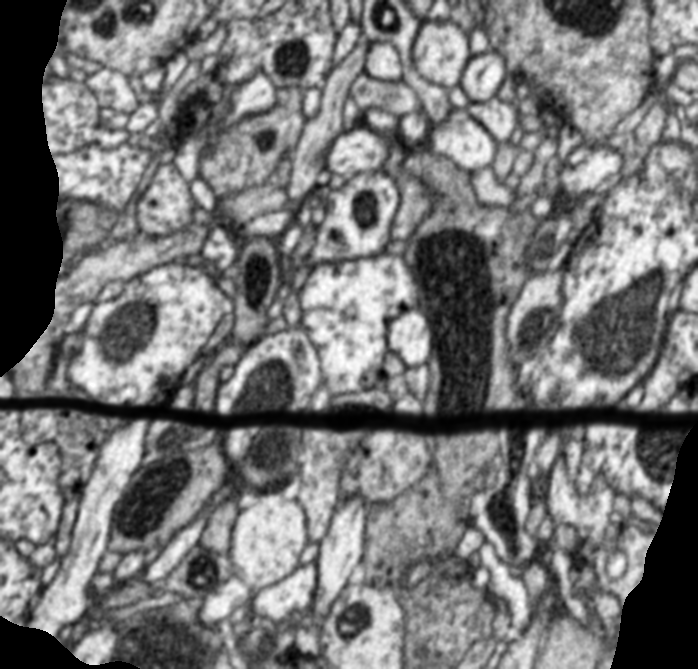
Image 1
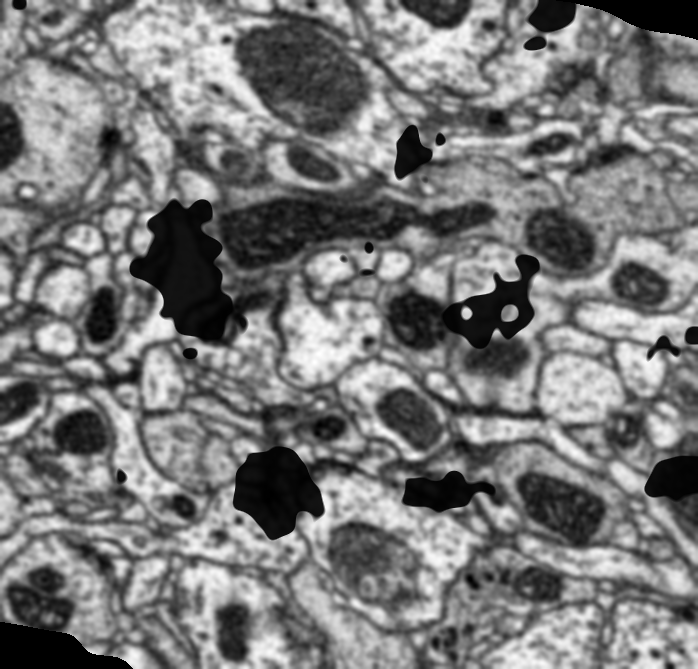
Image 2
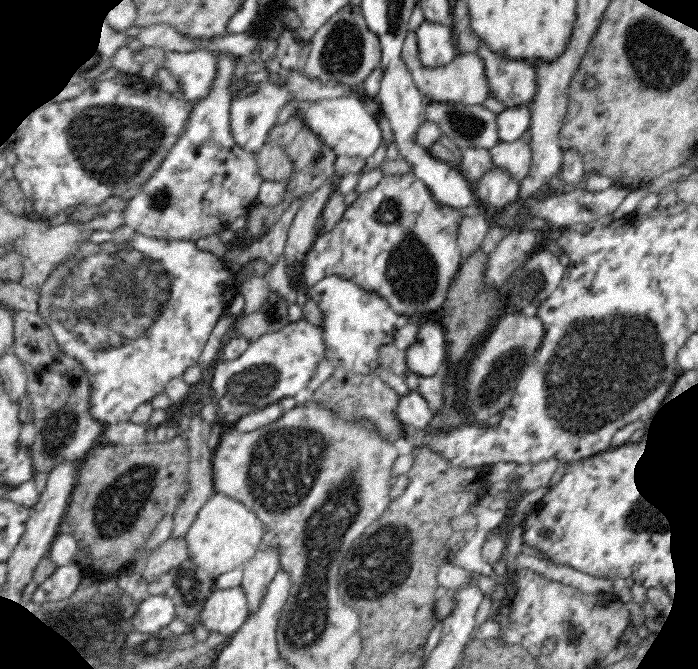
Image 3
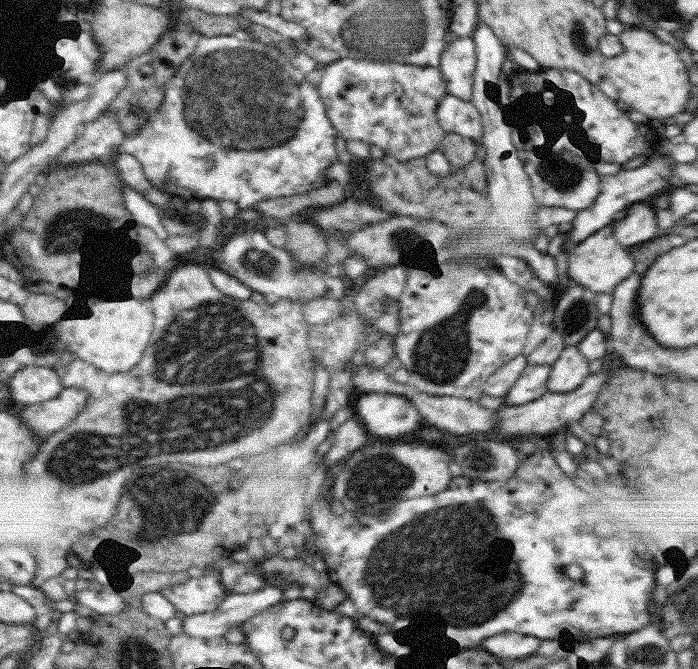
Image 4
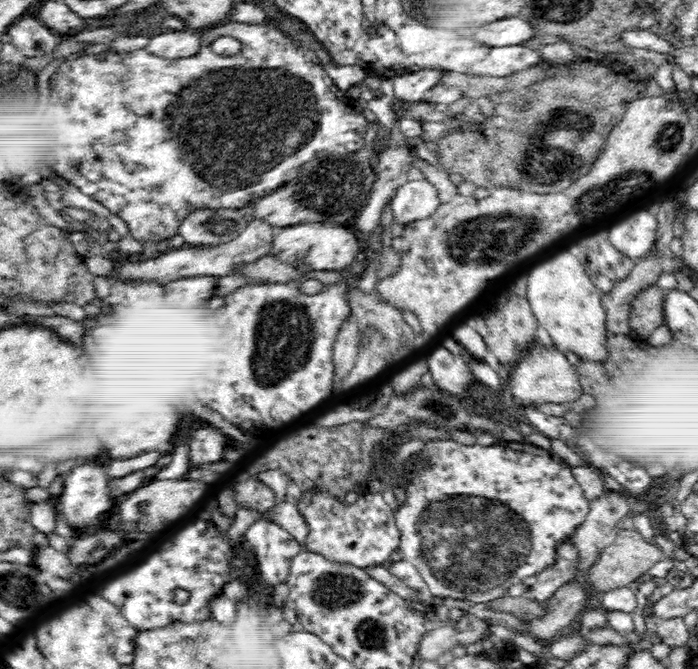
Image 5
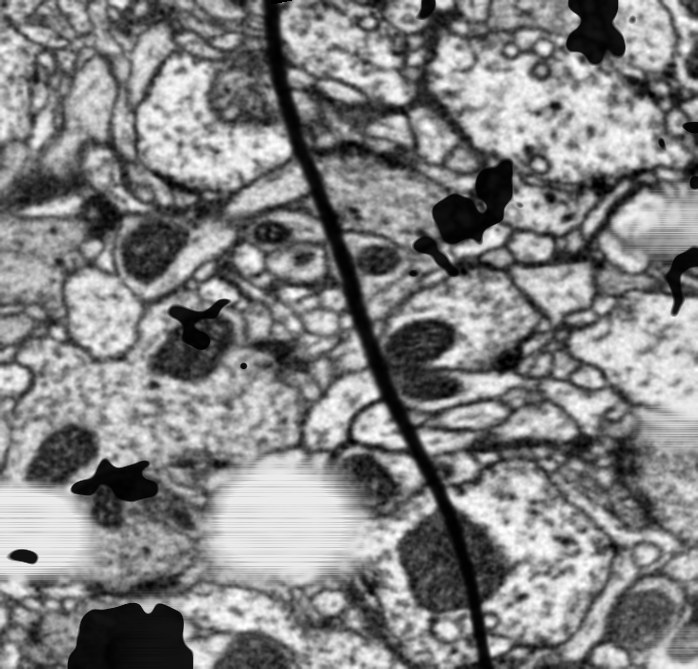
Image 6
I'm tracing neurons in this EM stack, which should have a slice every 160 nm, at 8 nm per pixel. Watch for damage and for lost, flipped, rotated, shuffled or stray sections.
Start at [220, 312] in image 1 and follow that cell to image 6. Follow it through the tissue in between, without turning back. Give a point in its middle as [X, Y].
[219, 125]

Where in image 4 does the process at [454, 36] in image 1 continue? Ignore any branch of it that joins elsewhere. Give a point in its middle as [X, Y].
[597, 261]

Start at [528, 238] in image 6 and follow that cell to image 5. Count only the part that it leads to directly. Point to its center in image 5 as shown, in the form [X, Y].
[207, 442]

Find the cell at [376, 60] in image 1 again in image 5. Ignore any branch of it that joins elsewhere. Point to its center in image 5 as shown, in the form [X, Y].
[87, 497]

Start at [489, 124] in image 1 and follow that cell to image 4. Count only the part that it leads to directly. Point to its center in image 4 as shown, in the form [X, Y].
[570, 370]

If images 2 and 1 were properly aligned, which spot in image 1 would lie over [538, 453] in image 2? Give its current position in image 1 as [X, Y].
[206, 488]

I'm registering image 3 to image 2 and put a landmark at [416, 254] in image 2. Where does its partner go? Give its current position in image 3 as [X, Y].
[414, 425]

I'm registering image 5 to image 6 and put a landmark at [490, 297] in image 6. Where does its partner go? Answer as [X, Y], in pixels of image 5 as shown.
[233, 405]

